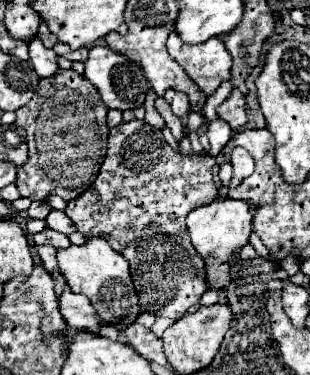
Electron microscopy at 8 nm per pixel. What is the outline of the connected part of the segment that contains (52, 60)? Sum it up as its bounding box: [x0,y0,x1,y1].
[28,37,60,77]

